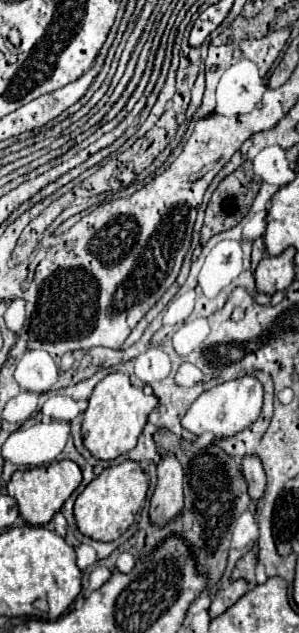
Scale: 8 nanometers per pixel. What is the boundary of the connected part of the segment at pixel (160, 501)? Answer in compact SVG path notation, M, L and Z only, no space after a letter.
M161 455L161 463L157 465L157 487L151 497L151 507L149 507L149 517L153 525L159 525L157 521L173 521L175 517L181 515L183 511L183 469L177 461L175 455Z

